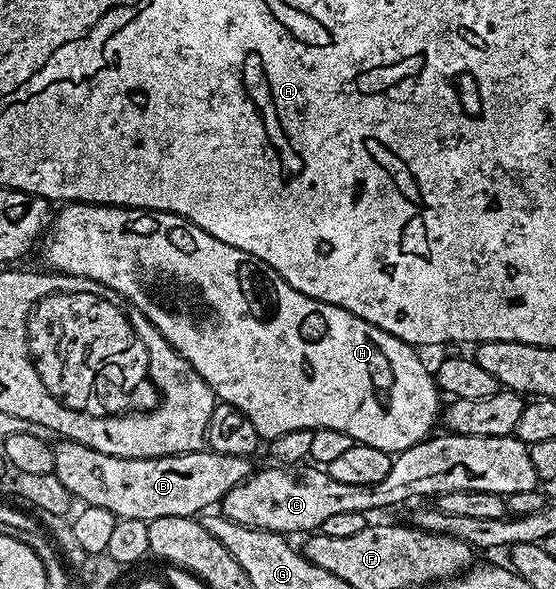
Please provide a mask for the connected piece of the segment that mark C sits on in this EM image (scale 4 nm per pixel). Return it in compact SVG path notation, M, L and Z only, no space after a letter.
M448 432L434 433L416 442L411 448L400 450L391 464L391 472L379 480L379 484L339 484L339 480L331 477L328 469L316 464L298 464L283 466L269 464L266 470L258 469L227 492L219 503L220 513L227 520L235 524L243 524L247 528L270 530L276 534L294 536L293 534L308 535L310 532L320 531L323 520L330 516L339 516L339 512L359 512L365 514L369 510L385 510L388 506L397 506L400 502L409 502L412 498L425 498L421 500L436 499L438 494L447 492L491 492L508 496L515 492L531 492L538 489L539 479L535 468L531 465L529 448L519 441L513 434L507 436L463 436Z

